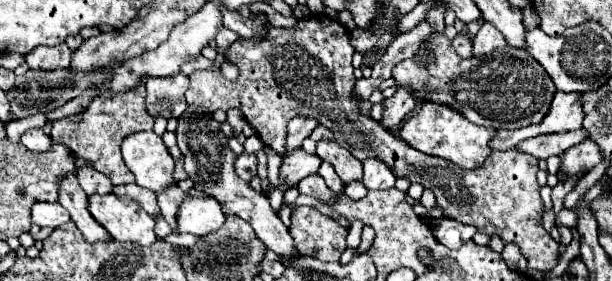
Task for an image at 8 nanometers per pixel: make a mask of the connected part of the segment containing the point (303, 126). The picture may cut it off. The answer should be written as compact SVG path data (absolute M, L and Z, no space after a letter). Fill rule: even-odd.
M292 118L292 122L288 122L288 134L286 134L286 154L290 154L292 150L302 148L302 142L306 136L310 136L310 132L318 126L318 122L314 118Z

